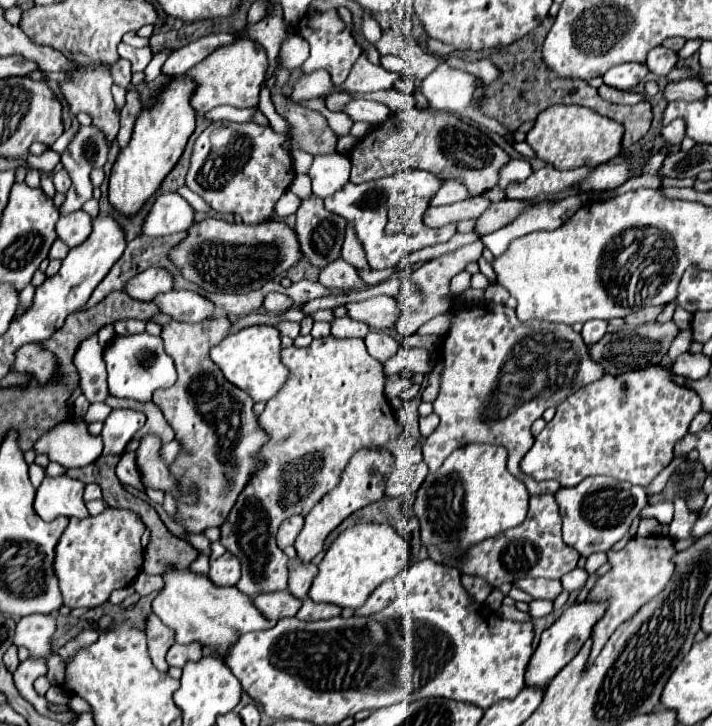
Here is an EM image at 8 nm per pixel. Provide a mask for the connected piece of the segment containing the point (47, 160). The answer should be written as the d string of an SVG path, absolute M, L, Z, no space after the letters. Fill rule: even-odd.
M44 151L42 155L30 155L28 163L38 171L52 171L60 161L60 155L56 151Z

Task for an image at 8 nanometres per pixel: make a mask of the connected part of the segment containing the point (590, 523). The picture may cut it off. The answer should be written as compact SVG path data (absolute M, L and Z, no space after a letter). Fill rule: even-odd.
M592 475L580 481L576 487L560 487L556 491L556 503L562 515L564 543L588 557L596 551L610 551L612 545L628 533L632 521L648 505L648 493L640 485L624 483L604 475Z

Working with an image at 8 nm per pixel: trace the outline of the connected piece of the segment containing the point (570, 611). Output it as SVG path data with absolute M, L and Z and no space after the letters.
M574 603L572 607L568 607L560 619L548 627L542 635L540 635L540 643L528 663L526 669L526 687L546 687L552 677L572 659L576 657L576 653L580 651L580 647L586 643L586 639L590 637L592 625L596 623L596 619L600 619L600 615L604 615L604 603Z

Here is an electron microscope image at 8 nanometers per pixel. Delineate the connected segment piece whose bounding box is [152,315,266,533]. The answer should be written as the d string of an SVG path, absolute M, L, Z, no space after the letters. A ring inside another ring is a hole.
M226 315L196 325L172 321L164 325L160 335L166 353L174 359L178 379L172 387L158 389L152 401L162 409L176 431L176 439L184 445L176 467L184 469L192 483L200 483L200 503L196 507L180 507L178 503L182 525L188 533L202 533L202 529L218 527L224 521L224 515L236 503L236 495L248 483L248 475L256 469L256 453L266 441L266 433L258 427L258 417L252 411L252 397L228 383L220 367L210 359L210 349L230 335L230 325L232 321Z

